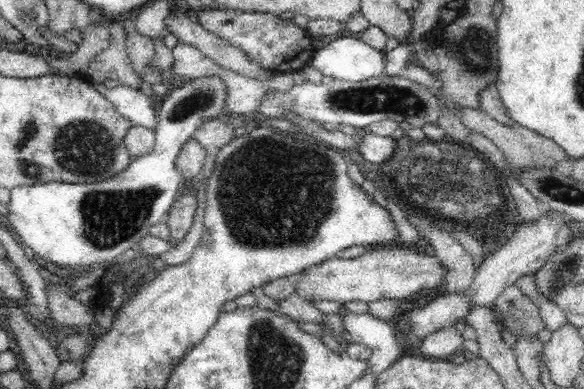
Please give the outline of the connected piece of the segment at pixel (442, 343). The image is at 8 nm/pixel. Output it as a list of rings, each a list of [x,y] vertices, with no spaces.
[[[456,325],[442,327],[422,340],[421,351],[427,358],[442,360],[445,356],[462,351],[464,340],[462,333],[458,333]]]

